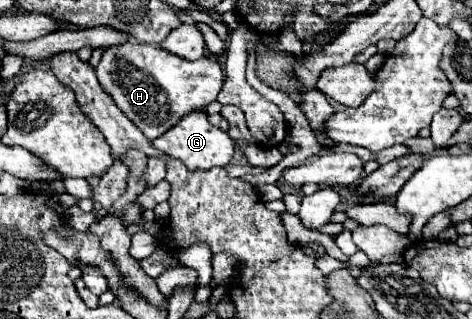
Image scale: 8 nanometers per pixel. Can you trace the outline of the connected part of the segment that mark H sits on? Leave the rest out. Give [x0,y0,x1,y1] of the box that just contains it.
[95,41,221,141]

